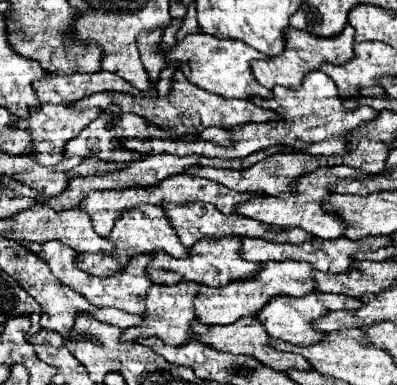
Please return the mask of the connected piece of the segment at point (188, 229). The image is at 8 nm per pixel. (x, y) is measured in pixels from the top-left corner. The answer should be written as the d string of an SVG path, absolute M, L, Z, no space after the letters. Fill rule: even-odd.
M165 203L163 205L165 213L169 213L169 217L173 219L173 225L177 225L177 235L181 237L183 245L193 247L197 241L203 239L223 239L223 237L259 237L265 241L277 241L277 243L305 243L305 241L313 241L317 237L313 237L311 233L307 233L305 229L299 227L273 227L273 225L265 225L261 221L243 217L243 215L223 215L219 209L215 209L211 203L185 203L185 205L175 205L175 203Z

